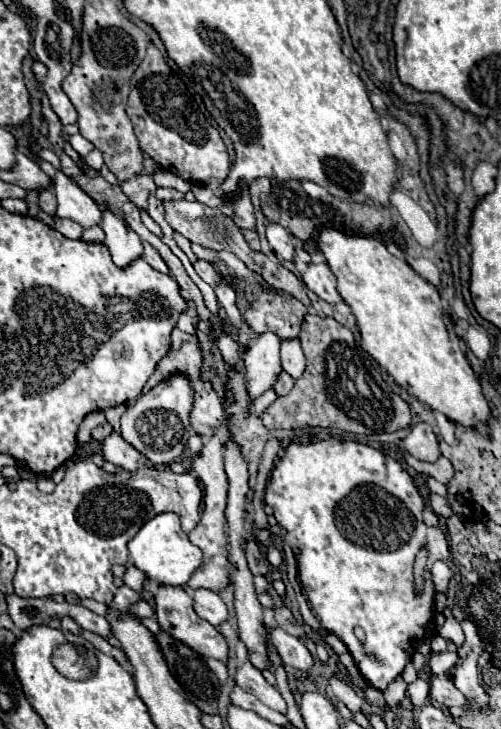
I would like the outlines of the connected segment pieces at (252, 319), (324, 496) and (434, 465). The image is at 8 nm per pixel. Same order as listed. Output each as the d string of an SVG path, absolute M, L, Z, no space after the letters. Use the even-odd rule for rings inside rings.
M194 246L194 252L198 258L208 260L210 264L214 264L232 284L236 284L236 292L238 292L238 308L242 310L242 318L252 326L254 332L262 334L262 332L274 332L278 334L282 340L286 338L296 338L300 334L300 324L308 312L308 308L296 300L294 296L274 290L260 274L248 270L234 254L230 252L214 252L202 246Z
M330 438L312 444L290 444L270 474L264 500L272 506L274 518L286 530L282 536L284 546L288 544L298 552L298 580L320 626L346 644L360 674L372 688L384 692L388 684L404 672L414 644L434 636L436 592L430 568L436 560L450 558L450 550L446 534L440 528L428 528L422 520L426 498L398 460L360 442ZM424 544L428 544L430 550L424 572L426 584L420 594L414 594L414 556ZM356 628L364 630L362 642L354 634Z
M406 454L406 462L408 462L412 468L416 468L418 472L430 474L432 478L436 478L436 480L442 482L442 484L448 484L448 480L452 480L452 476L454 476L454 468L452 468L450 460L444 458L444 456L440 456L436 462L422 462L422 460Z

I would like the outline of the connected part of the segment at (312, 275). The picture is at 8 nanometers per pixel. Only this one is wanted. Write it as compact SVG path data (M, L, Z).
M310 264L308 270L302 274L302 280L322 300L326 300L330 304L342 302L342 296L336 288L336 276L332 276L332 272L326 264Z

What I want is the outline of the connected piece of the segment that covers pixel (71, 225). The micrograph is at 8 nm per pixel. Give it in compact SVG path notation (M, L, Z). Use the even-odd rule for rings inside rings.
M54 216L54 222L56 222L56 230L66 236L66 238L72 238L72 240L78 240L82 236L82 226L76 224L74 220L66 220L66 218L58 218Z

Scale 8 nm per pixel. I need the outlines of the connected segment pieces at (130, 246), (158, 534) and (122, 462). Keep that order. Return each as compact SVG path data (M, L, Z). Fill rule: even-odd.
M112 210L102 212L102 230L106 232L104 244L108 246L116 266L128 266L132 260L142 256L142 240L132 232L124 220Z
M172 512L158 514L156 518L148 520L140 532L128 544L132 564L142 570L148 578L160 582L160 586L186 586L194 570L200 568L204 556L198 546L194 546L188 536L180 528L180 518Z
M112 432L104 442L102 442L102 454L108 462L122 466L122 470L134 472L138 468L138 458L140 452L132 448L120 434Z

